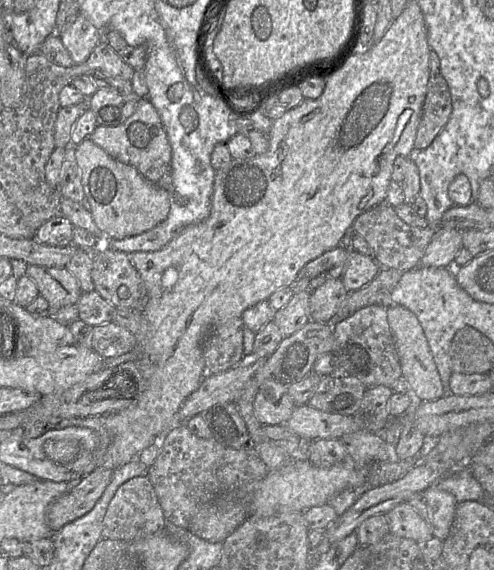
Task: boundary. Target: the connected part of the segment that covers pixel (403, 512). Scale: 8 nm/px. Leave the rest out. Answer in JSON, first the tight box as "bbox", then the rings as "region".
{"bbox":[387,502,433,542],"region":[[[408,502],[396,505],[387,514],[390,533],[422,542],[433,536],[430,526]]]}

